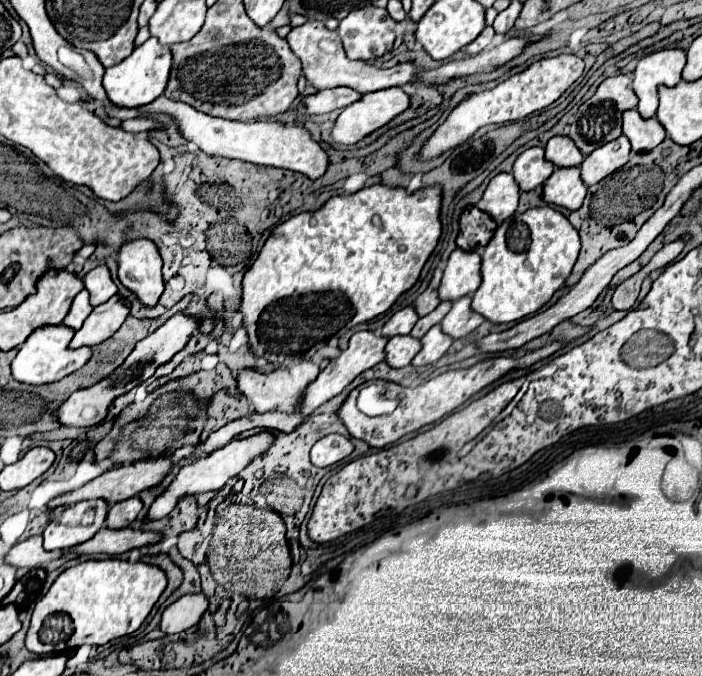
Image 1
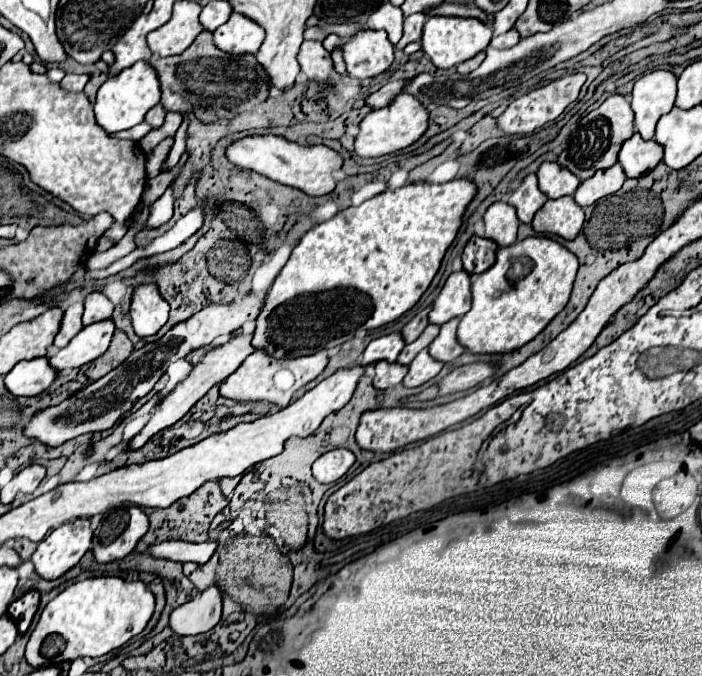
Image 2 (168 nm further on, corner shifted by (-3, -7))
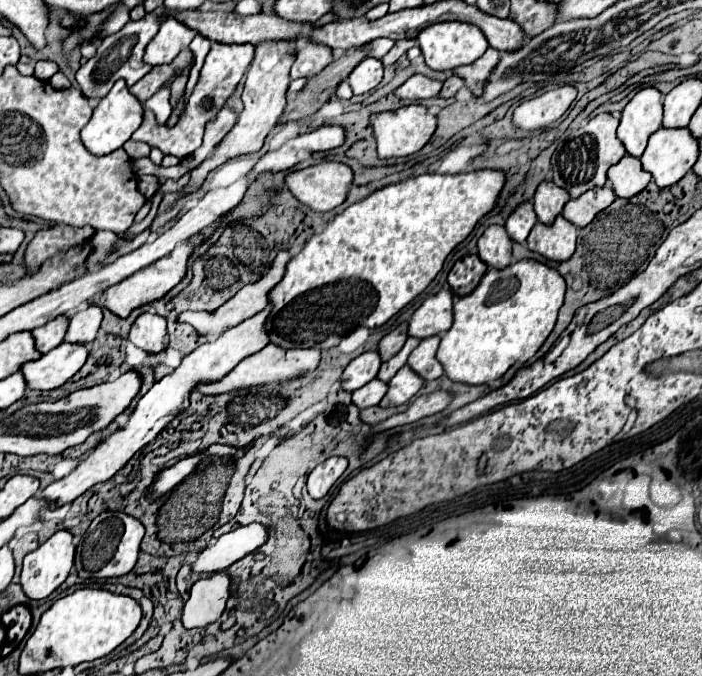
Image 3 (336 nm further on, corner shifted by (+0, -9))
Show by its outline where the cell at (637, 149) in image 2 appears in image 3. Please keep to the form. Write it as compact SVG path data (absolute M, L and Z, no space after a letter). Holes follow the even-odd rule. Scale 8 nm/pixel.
M623 157L617 165L613 165L607 171L607 181L617 197L631 199L647 187L651 177L647 177L647 173L643 173L639 159Z

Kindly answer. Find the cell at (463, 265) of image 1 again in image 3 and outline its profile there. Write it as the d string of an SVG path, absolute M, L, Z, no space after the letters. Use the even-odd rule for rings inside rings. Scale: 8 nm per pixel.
M443 287L437 295L427 297L411 315L407 335L427 339L445 333L451 327L451 305L453 293L449 287Z

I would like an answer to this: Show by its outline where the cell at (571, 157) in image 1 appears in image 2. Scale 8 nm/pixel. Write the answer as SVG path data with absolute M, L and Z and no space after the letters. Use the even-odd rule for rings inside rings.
M544 161L538 169L538 185L550 199L558 199L562 195L572 195L580 185L580 179L560 163Z

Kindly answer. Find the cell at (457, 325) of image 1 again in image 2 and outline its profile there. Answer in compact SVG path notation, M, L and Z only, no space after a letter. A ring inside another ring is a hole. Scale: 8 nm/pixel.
M450 319L450 323L444 323L440 335L430 343L430 355L434 355L434 359L442 359L444 363L448 363L466 351L466 347L462 347L456 337L458 323L460 319Z

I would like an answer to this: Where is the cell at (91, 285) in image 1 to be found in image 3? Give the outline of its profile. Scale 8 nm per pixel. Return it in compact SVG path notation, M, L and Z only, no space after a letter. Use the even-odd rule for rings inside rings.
M95 305L83 309L83 311L77 311L71 319L69 319L69 327L67 327L67 333L65 333L65 339L67 343L91 343L99 331L99 325L101 325L101 319L103 319L103 311Z

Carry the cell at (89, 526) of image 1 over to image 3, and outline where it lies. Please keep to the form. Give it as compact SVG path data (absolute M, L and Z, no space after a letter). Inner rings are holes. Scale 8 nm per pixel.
M57 531L23 561L21 587L29 599L49 597L69 575L75 559L73 535Z

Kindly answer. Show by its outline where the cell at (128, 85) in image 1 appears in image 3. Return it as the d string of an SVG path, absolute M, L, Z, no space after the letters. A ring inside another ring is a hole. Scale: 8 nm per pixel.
M117 81L113 85L113 89L109 91L107 97L101 99L101 103L97 105L97 109L93 111L93 117L91 121L81 129L81 141L85 145L85 149L95 155L95 157L103 157L107 153L113 153L115 149L123 147L125 141L137 131L137 127L141 125L143 121L143 115L141 115L143 107L139 101L135 101L135 97L131 97L125 81Z

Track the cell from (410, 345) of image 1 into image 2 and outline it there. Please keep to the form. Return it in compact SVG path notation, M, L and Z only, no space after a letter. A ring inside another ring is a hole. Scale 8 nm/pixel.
M378 361L376 363L376 375L374 375L374 387L388 389L392 385L398 385L398 383L402 383L406 371L408 371L408 365Z

